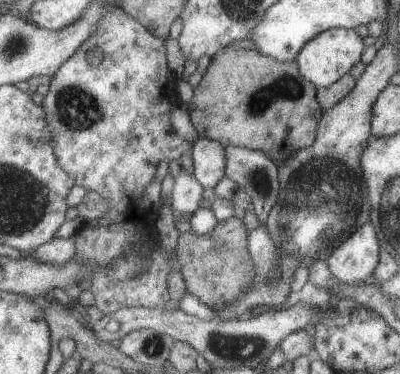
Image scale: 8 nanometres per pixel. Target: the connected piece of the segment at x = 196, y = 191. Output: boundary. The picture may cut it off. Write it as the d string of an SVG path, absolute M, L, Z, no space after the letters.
M182 170L176 177L176 188L173 194L174 212L178 214L196 214L204 204L206 189L195 173Z

